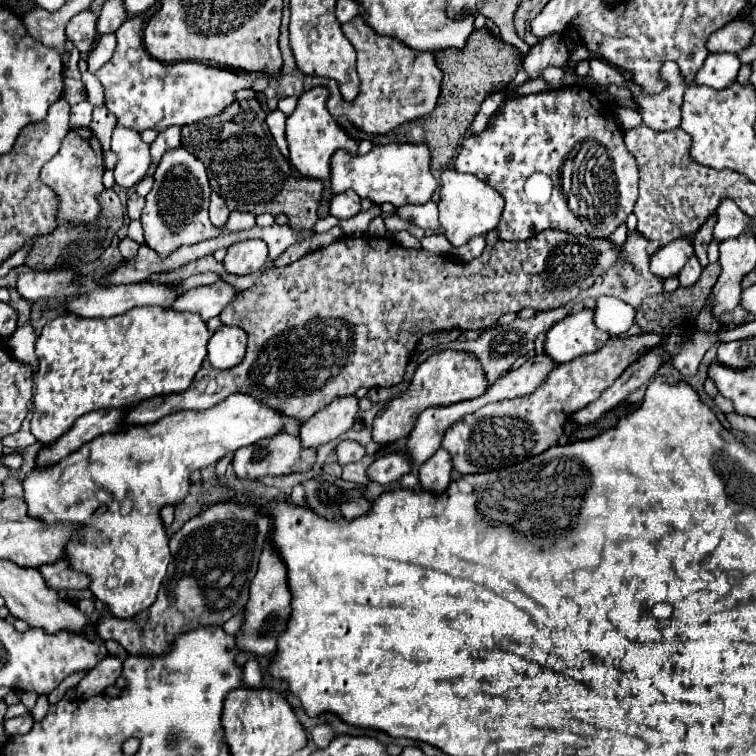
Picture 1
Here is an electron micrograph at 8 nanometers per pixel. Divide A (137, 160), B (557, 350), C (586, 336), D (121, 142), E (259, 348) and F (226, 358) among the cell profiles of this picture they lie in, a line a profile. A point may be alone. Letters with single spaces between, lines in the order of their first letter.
A D
B C
E
F

